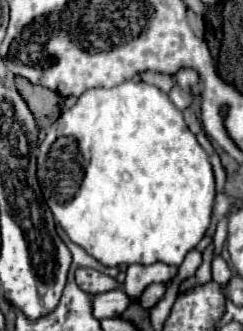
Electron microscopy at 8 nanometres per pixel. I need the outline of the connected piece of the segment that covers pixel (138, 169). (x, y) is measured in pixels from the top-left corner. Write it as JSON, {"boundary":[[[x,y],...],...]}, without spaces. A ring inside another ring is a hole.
{"boundary":[[[126,80],[114,88],[90,88],[86,90],[72,108],[64,110],[62,116],[50,126],[44,142],[40,144],[40,152],[38,152],[38,170],[36,170],[36,178],[38,184],[42,188],[44,200],[48,204],[48,208],[54,214],[54,220],[64,228],[64,232],[68,234],[68,238],[82,246],[90,256],[94,256],[96,260],[100,260],[104,266],[118,266],[118,264],[154,264],[154,262],[164,262],[164,264],[172,264],[172,266],[180,266],[184,256],[202,240],[206,228],[211,221],[212,208],[214,206],[214,174],[212,174],[212,166],[208,160],[208,154],[204,152],[204,148],[198,144],[196,136],[188,130],[182,112],[170,102],[168,94],[162,92],[156,86],[150,86],[146,82],[134,82],[134,80]]]}

